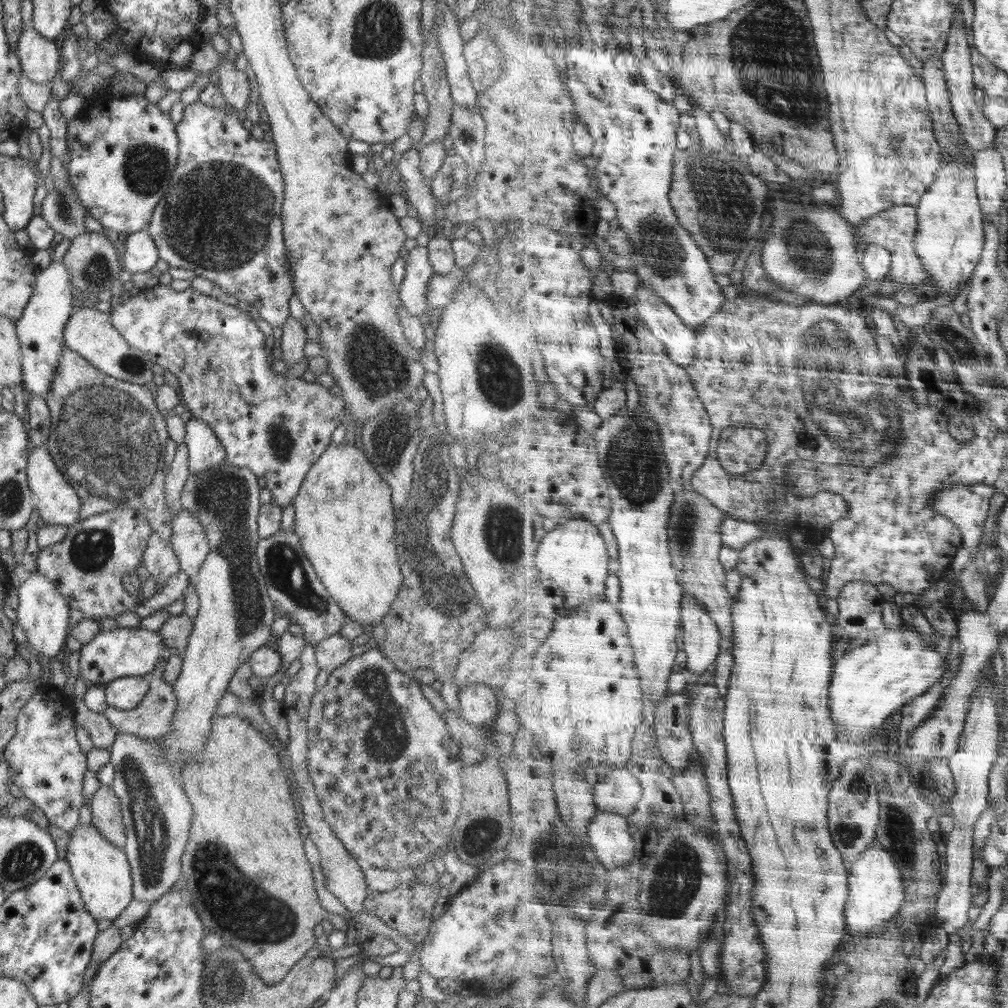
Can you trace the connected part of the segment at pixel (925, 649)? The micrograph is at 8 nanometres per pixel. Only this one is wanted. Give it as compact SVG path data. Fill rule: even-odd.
M903 625L895 630L888 629L878 640L862 644L847 654L839 654L834 665L835 675L831 688L832 717L835 718L836 724L840 724L840 740L850 744L864 744L868 738L868 730L884 726L884 722L896 711L902 710L908 703L932 690L932 687L948 674L946 655L938 652L936 646L929 646L920 634Z

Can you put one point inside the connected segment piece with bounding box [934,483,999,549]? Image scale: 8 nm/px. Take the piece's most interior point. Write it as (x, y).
(969, 507)

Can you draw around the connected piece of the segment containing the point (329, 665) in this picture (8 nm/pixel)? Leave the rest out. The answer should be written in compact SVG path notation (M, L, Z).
M340 634L321 640L315 646L318 668L326 672L334 672L338 666L344 664L352 656L351 644L351 641Z

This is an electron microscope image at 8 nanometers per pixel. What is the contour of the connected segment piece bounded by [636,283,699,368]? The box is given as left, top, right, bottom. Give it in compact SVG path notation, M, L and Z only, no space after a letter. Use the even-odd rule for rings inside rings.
M641 283L637 291L638 302L636 307L639 308L640 316L646 324L652 329L660 340L664 341L668 348L668 352L672 357L672 360L676 364L681 364L684 368L692 366L698 358L698 344L699 344L699 333L696 330L688 326L684 322L684 319L672 308L672 305L668 304L666 300L656 290L648 288L646 284Z

